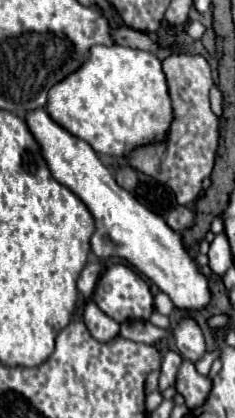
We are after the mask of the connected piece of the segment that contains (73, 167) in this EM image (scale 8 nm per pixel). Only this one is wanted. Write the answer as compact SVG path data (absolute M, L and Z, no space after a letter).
M46 108L28 112L26 122L30 124L30 132L34 132L38 144L42 144L42 154L50 164L52 176L60 184L70 188L92 212L96 220L92 252L98 258L120 256L128 260L162 292L166 292L178 310L188 314L204 310L212 300L210 284L208 278L202 274L196 258L188 252L188 248L184 248L182 234L172 230L162 216L154 214L152 210L142 206L130 192L120 188L112 172L98 160L96 152L84 140L78 140L58 122L54 122Z

